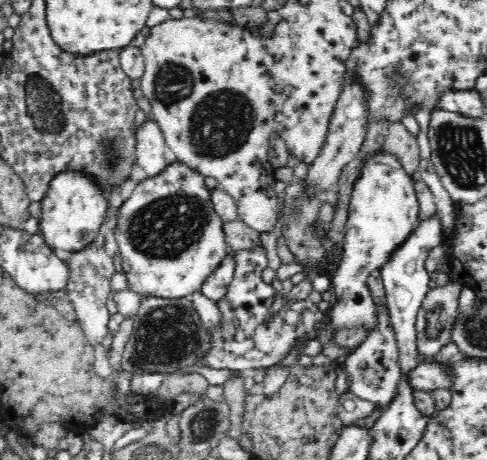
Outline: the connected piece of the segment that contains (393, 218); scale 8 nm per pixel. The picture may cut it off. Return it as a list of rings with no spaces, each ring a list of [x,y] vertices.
[[[377,152],[377,155],[365,164],[360,180],[357,180],[355,184],[349,211],[343,254],[330,273],[330,282],[333,284],[336,294],[336,302],[328,310],[327,322],[323,324],[321,330],[335,331],[341,327],[354,327],[355,325],[365,325],[367,330],[370,330],[376,318],[374,318],[375,301],[370,296],[366,283],[368,274],[373,269],[383,268],[395,256],[395,252],[403,247],[407,240],[410,240],[415,228],[419,225],[422,209],[412,176],[405,173],[395,156]]]

